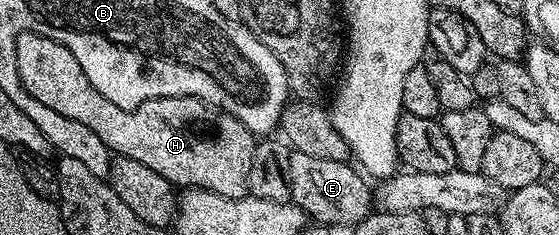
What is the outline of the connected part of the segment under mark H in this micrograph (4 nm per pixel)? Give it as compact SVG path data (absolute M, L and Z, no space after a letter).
M25 31L20 33L20 37L16 37L16 69L18 80L24 85L26 92L40 101L47 112L53 113L59 120L71 119L72 122L87 127L110 153L132 157L132 161L140 161L140 165L148 165L148 169L156 169L160 177L164 177L178 189L203 187L205 191L220 193L233 199L243 199L248 194L248 173L252 173L252 153L256 146L256 137L244 124L225 115L217 107L209 107L207 103L201 103L192 97L164 97L144 101L135 111L120 109L120 105L112 105L112 101L108 101L108 97L104 97L104 93L100 93L100 89L96 89L96 85L88 81L84 69L80 69L80 61L76 61L76 57L72 57L72 53L64 49L64 45L31 31Z

